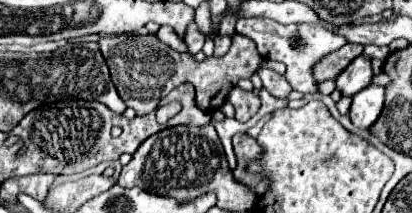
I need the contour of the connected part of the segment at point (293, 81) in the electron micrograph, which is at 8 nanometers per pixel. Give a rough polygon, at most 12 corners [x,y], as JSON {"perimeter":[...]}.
{"perimeter":[[240,19],[264,59],[282,61],[290,87],[316,91],[312,65],[346,45],[320,25]]}

